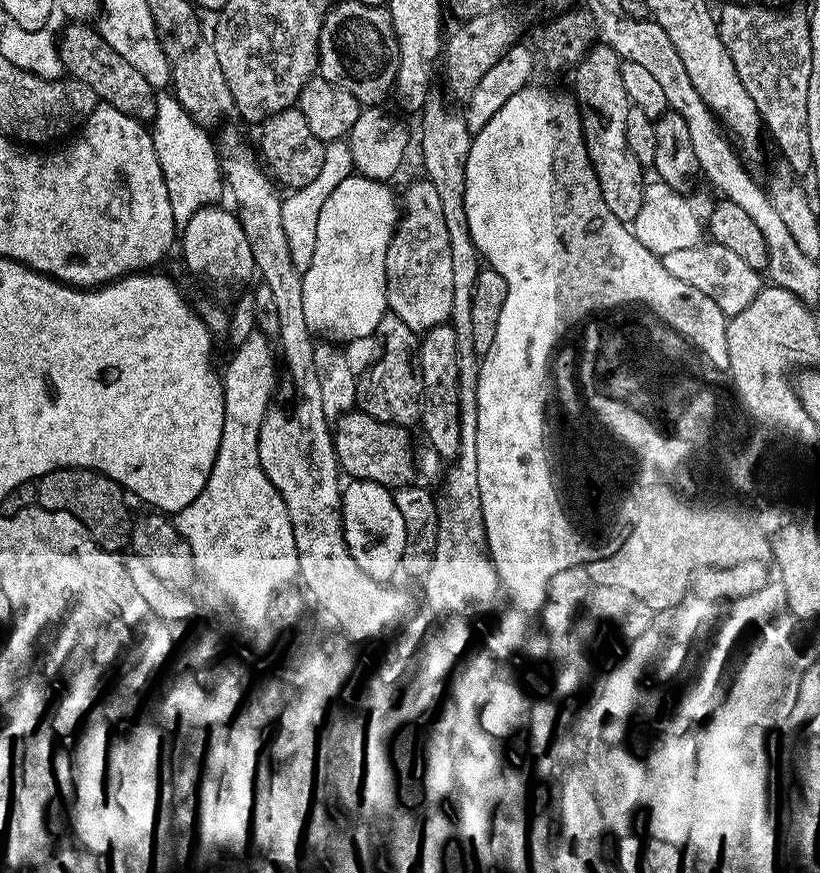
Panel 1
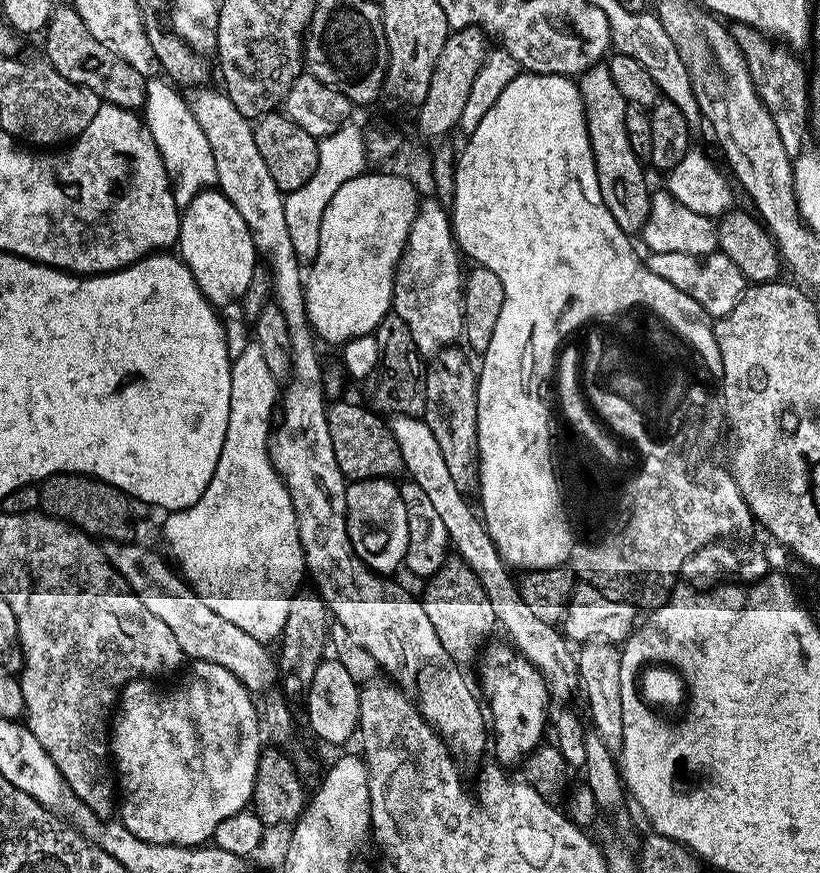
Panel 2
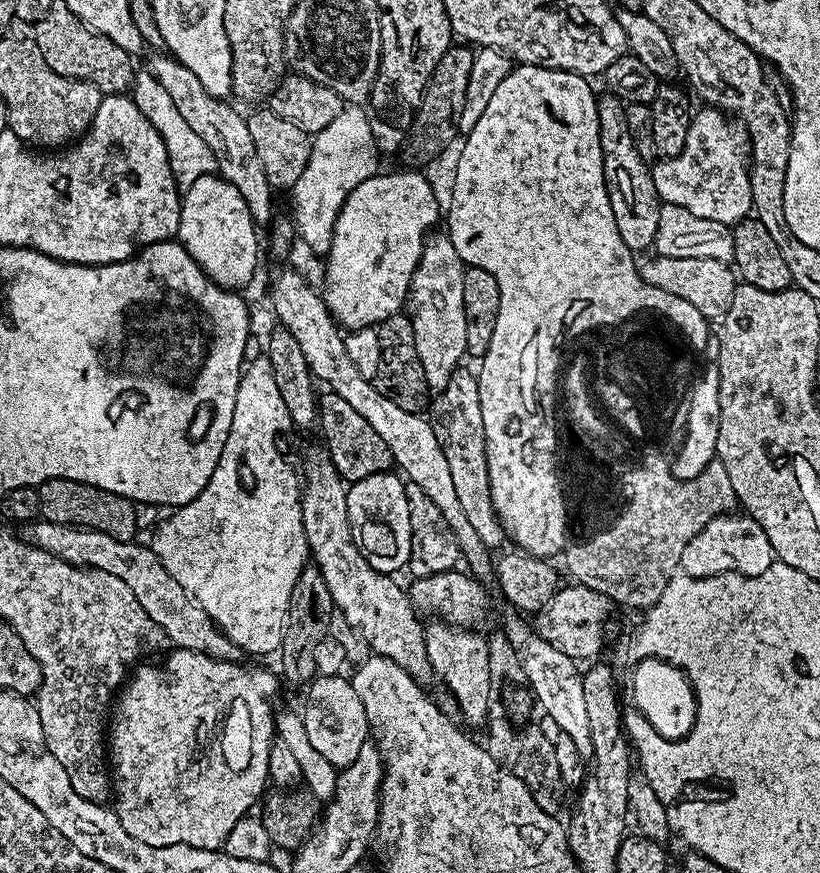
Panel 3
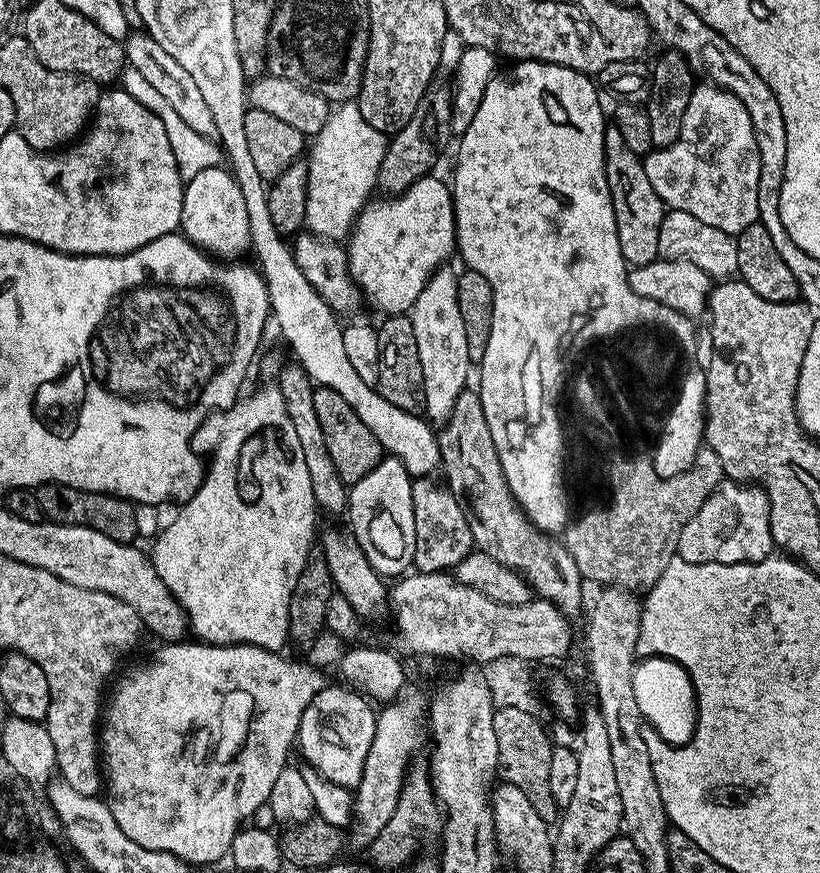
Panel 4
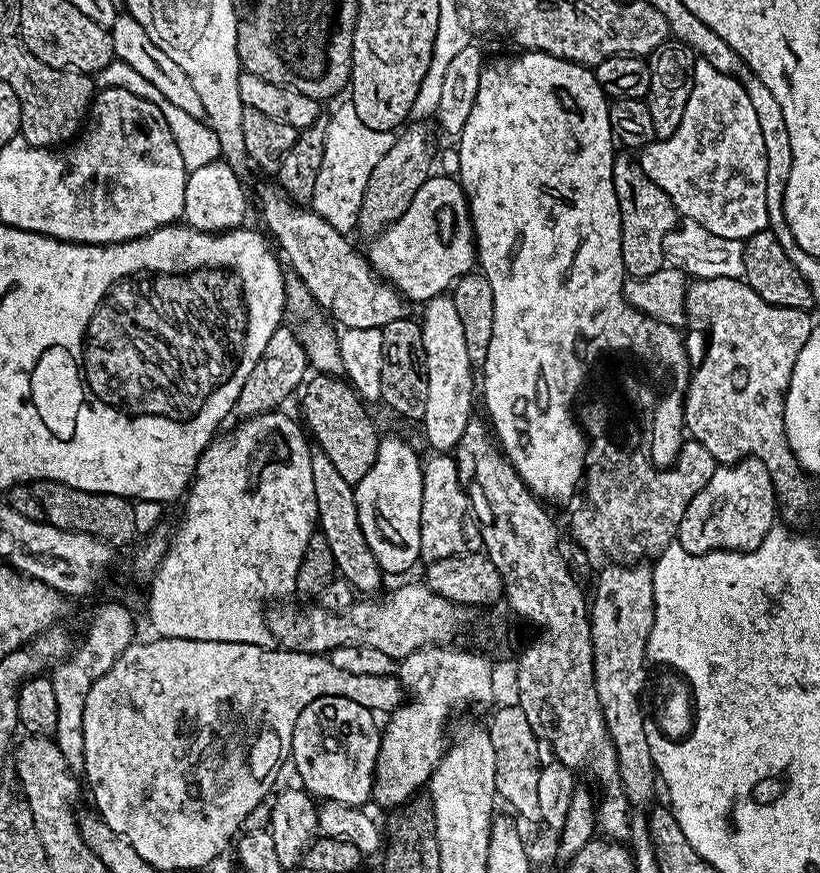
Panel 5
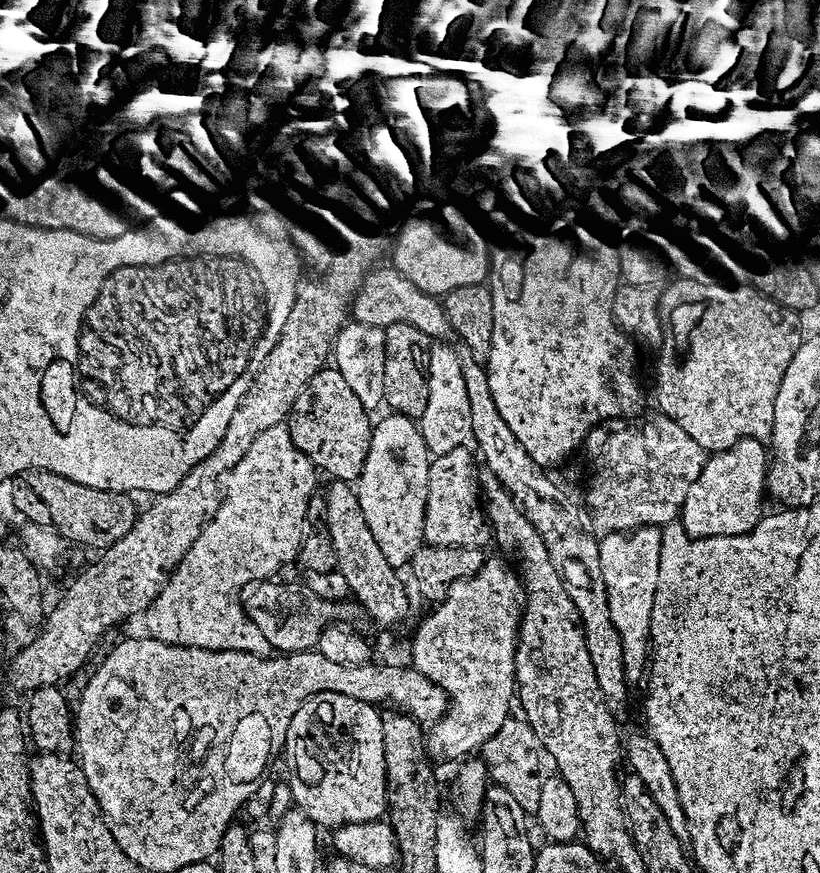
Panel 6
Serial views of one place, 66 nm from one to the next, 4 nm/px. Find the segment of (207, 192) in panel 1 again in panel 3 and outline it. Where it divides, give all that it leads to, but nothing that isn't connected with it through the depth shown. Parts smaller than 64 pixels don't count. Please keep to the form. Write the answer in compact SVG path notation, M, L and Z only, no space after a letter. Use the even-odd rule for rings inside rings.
M137 71L136 78L132 81L130 95L138 106L138 110L142 110L142 114L146 114L146 118L154 126L154 130L158 130L158 134L166 146L166 154L170 158L170 170L176 179L177 189L185 190L202 175L210 175L217 171L216 159L210 146L206 146L206 142L202 142L202 138L198 138L198 134L194 134L194 130L190 130L186 118L182 118L182 114L178 114L178 110L174 107L170 94L166 94L164 87L153 78L151 72Z

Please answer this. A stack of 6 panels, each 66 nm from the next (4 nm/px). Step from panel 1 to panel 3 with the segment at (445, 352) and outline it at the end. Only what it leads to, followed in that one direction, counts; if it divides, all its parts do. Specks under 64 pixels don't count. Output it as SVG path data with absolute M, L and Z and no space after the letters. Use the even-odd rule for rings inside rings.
M461 366L446 382L442 391L435 393L430 400L430 423L438 446L450 465L450 475L454 482L454 491L458 493L458 502L466 513L470 526L482 538L484 545L496 550L500 543L505 543L504 527L496 517L494 502L490 498L490 474L486 466L486 434L482 426L482 402L480 401L480 381Z

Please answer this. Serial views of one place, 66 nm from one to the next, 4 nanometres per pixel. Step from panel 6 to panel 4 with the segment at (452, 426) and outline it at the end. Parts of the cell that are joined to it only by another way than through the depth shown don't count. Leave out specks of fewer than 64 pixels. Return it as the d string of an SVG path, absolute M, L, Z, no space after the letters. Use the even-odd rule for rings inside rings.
M448 266L436 269L426 286L414 302L410 319L414 326L414 342L418 342L418 358L422 362L422 382L426 402L424 412L433 425L443 425L448 419L458 394L466 391L468 380L468 351L466 350L466 329L462 327L462 313L458 311L457 273Z

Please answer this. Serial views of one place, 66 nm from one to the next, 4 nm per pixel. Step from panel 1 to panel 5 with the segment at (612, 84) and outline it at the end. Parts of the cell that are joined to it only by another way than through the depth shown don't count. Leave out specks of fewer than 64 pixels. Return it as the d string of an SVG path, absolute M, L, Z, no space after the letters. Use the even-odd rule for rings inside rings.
M617 154L612 167L614 194L618 194L618 210L622 222L622 262L629 277L649 276L665 267L664 239L678 223L678 213L672 199L642 170L639 159L632 154Z

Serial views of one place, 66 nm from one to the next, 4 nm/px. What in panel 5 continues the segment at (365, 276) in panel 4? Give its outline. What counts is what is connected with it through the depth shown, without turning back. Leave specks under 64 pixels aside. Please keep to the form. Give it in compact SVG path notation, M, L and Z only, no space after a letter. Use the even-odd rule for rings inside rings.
M433 174L414 194L414 202L406 206L406 214L398 218L379 236L371 241L366 251L366 259L375 275L387 282L409 302L427 302L435 296L443 296L456 281L477 267L476 237L472 231L472 216L468 212L468 202L463 191L458 190L455 179Z

